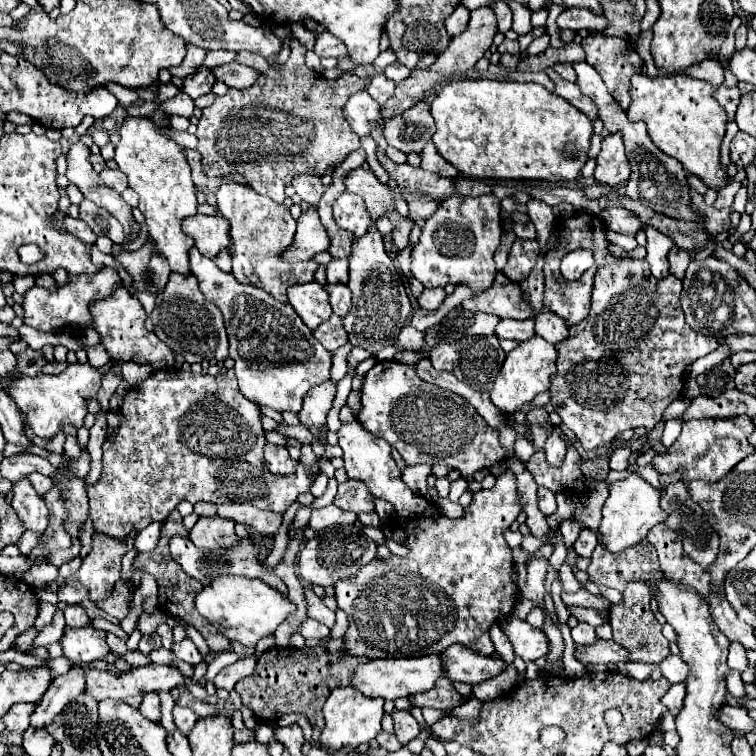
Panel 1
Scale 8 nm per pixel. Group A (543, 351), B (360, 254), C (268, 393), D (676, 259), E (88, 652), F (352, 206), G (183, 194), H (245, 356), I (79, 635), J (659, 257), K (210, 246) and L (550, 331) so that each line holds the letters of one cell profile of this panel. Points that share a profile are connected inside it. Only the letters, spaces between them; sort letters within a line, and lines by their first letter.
A
B
C H
D
E I
F
G
J
K
L

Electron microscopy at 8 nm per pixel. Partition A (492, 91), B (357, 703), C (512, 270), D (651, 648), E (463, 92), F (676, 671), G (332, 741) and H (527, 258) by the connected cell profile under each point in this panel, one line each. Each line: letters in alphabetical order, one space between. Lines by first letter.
A E
B G
C H
D
F

